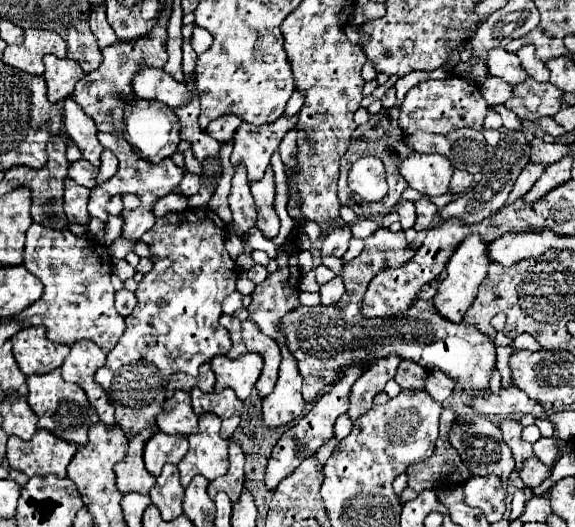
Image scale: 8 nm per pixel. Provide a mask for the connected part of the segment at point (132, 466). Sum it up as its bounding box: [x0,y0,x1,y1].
[115,437,155,495]

